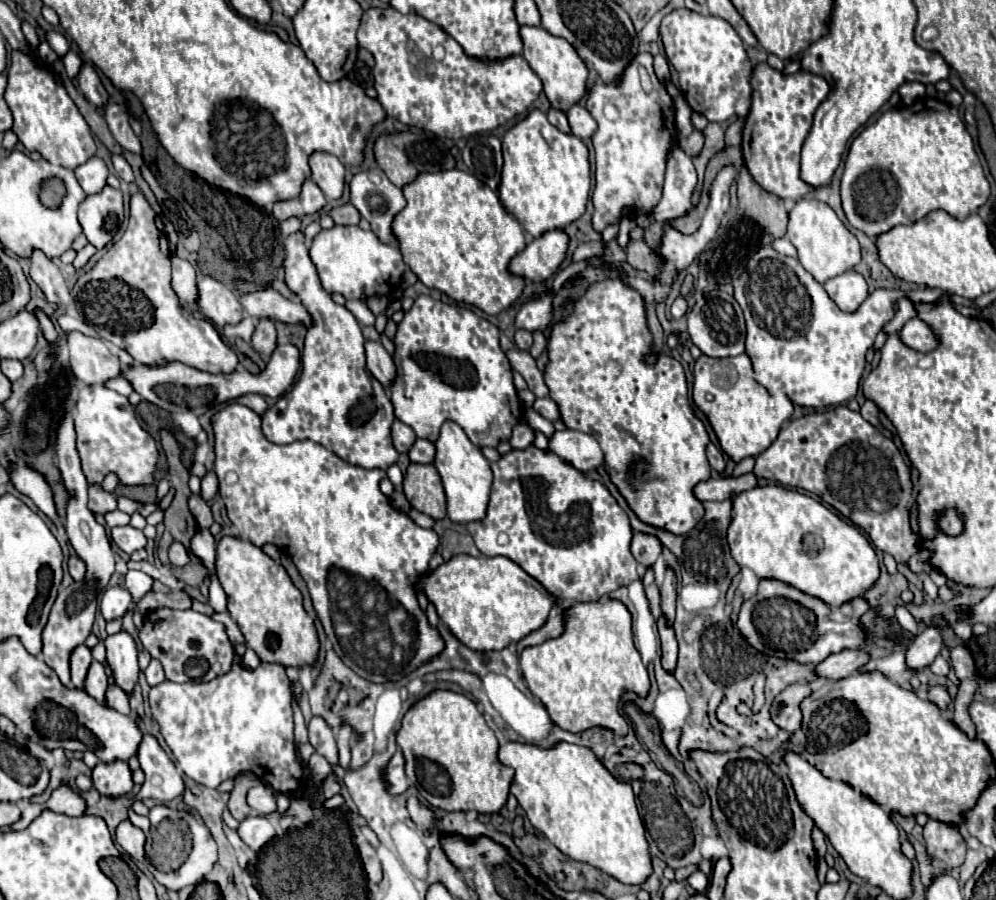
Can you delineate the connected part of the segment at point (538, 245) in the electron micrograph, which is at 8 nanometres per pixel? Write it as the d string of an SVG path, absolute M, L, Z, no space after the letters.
M549 231L517 253L509 263L509 273L525 281L543 283L549 279L561 265L567 251L567 235L563 231Z

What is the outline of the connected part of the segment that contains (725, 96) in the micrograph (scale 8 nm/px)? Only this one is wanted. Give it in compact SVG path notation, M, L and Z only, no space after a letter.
M677 9L677 11L671 11L669 15L663 17L661 37L663 37L667 59L677 69L681 91L693 111L705 115L709 121L727 121L733 115L745 117L749 113L749 105L751 105L749 75L751 75L753 67L751 67L751 61L745 53L741 37L725 19L713 17L713 15L701 15L701 13L695 13L689 9Z

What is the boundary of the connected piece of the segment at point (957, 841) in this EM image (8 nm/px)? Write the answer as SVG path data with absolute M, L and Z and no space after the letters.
M929 819L927 825L923 827L923 837L933 867L949 871L963 863L967 845L957 825Z

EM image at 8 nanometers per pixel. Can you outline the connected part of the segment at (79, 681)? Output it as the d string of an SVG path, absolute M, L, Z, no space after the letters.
M77 645L77 649L73 649L69 665L71 665L71 683L77 689L83 687L83 679L85 679L85 673L87 673L91 661L93 661L93 657L91 657L91 651L87 645Z

